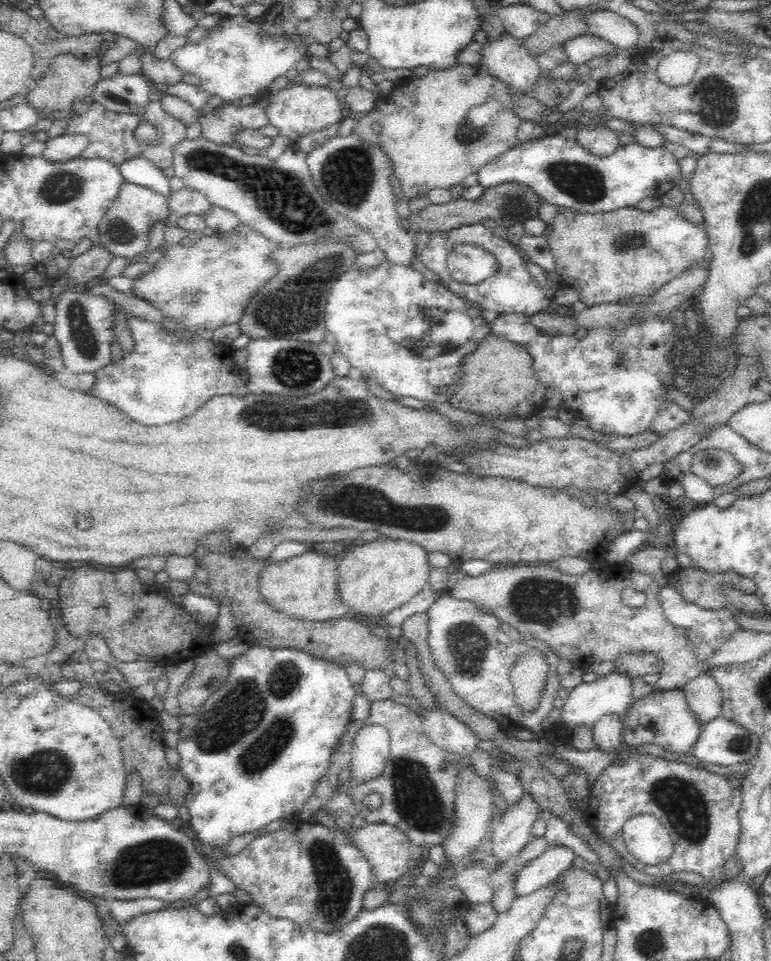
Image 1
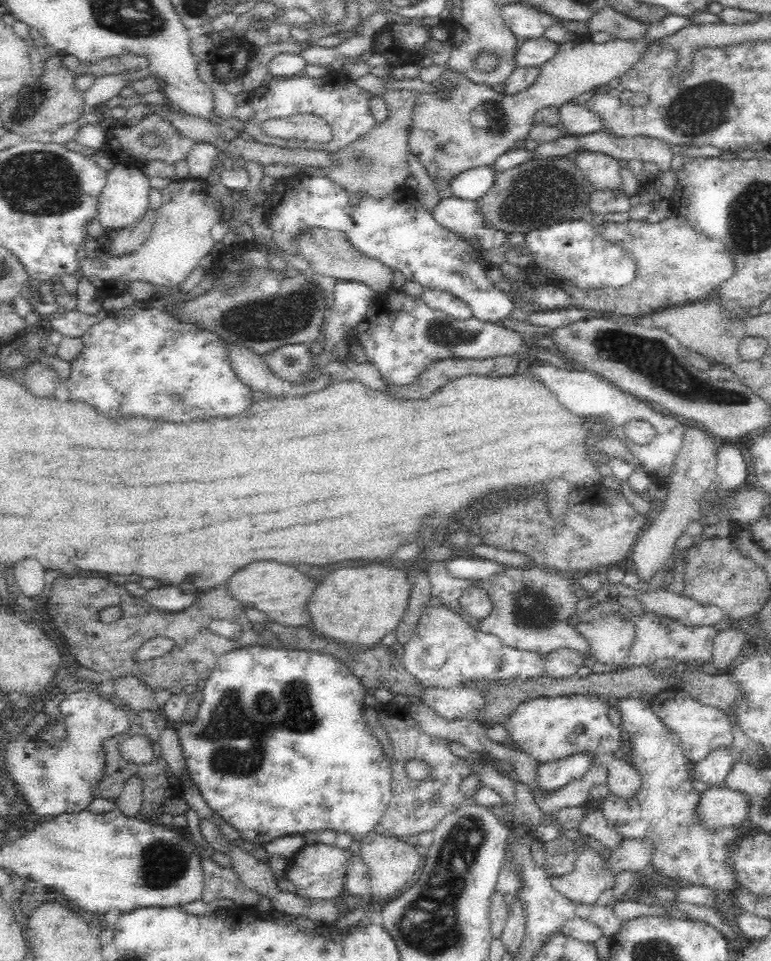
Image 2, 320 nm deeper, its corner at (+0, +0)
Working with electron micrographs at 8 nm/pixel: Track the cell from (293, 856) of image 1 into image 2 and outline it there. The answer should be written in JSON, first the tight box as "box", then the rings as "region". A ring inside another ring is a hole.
{"box":[284,842,348,901],"region":[[[322,842],[306,843],[289,858],[288,866],[284,870],[284,878],[294,884],[294,895],[306,901],[335,899],[342,894],[346,884],[348,858],[348,851],[337,846]]]}

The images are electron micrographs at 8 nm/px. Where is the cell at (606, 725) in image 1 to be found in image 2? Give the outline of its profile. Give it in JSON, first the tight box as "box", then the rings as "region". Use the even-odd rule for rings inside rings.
{"box":[605,755,641,798],"region":[[[625,755],[607,758],[605,762],[608,768],[607,786],[610,792],[618,794],[621,798],[632,798],[641,788],[641,779],[636,768]]]}

